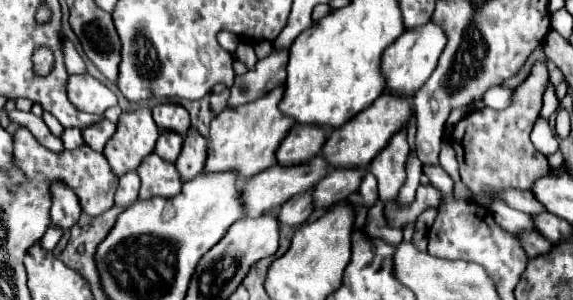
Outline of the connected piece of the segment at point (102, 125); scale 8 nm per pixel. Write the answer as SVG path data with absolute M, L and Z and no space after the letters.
M102 118L102 122L96 122L94 126L88 126L86 130L82 130L82 136L84 136L84 142L92 150L102 152L104 146L106 146L106 142L114 134L114 130L116 130L116 124L110 122L110 120L106 120L106 118Z

